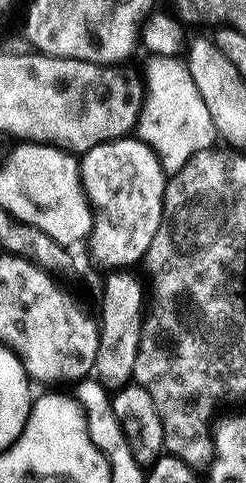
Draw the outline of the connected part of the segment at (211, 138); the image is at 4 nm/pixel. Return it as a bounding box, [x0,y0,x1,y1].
[130,55,219,176]

